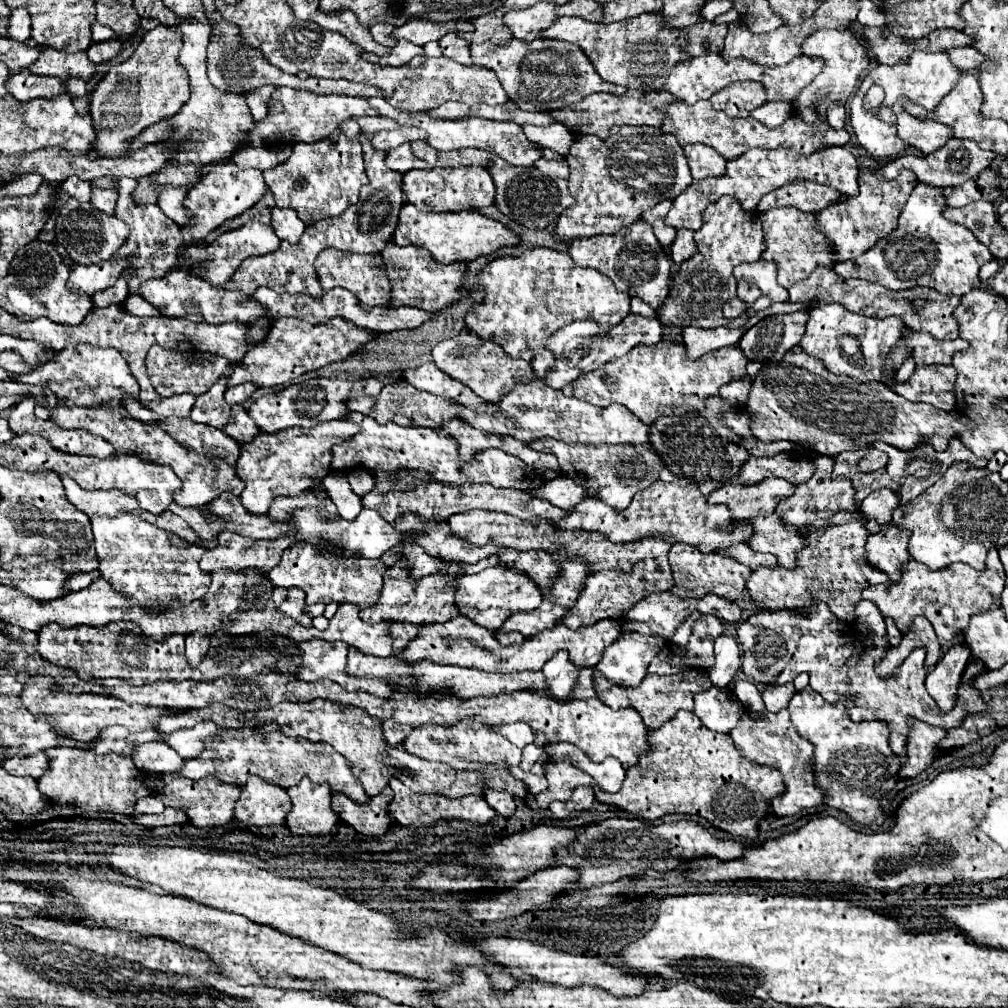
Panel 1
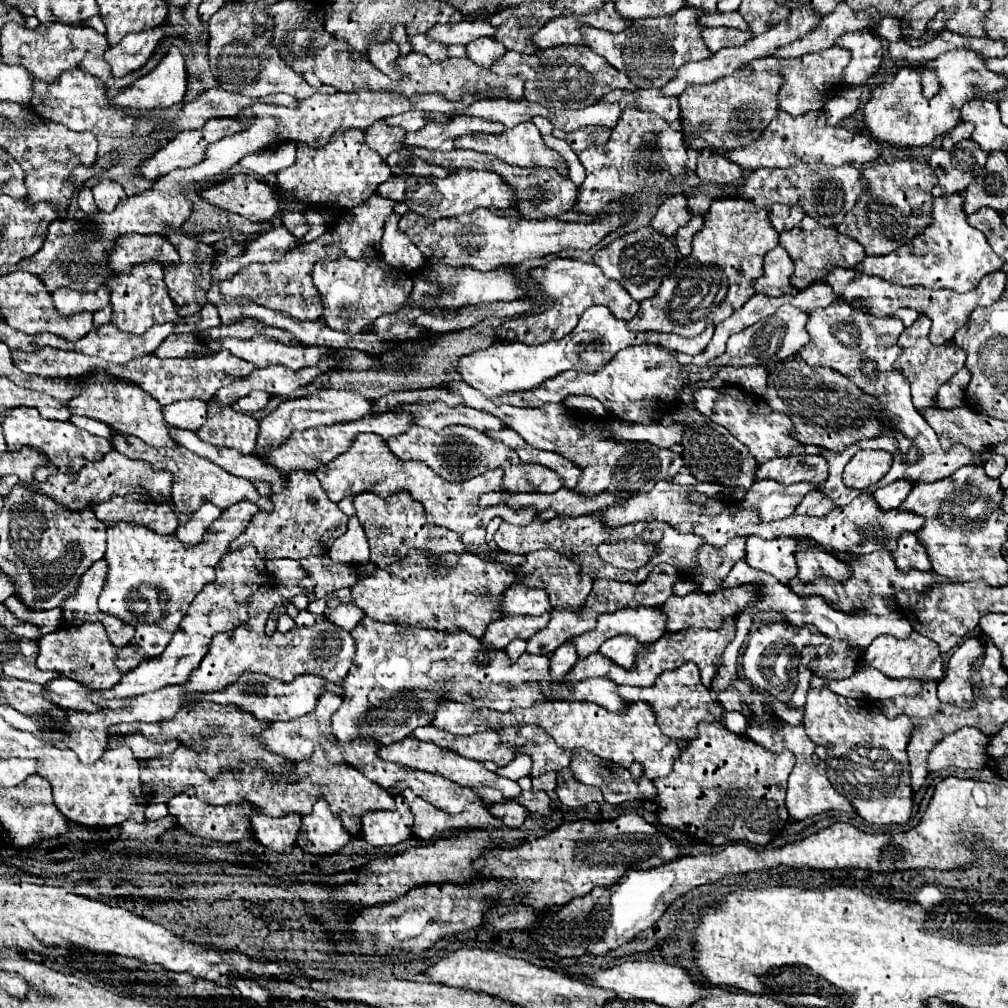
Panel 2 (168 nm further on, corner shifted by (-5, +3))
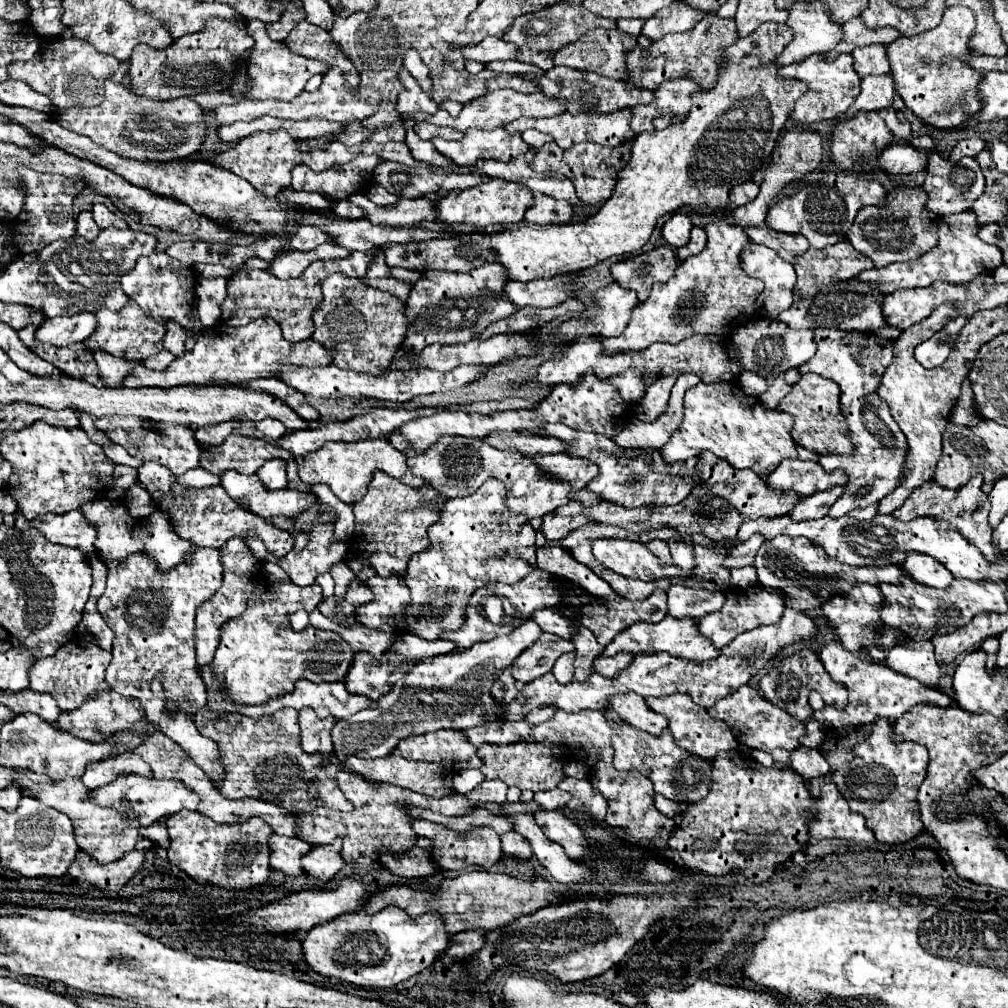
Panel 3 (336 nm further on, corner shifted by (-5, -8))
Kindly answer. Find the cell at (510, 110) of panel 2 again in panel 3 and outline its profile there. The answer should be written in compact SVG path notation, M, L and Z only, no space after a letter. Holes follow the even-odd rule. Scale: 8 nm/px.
M620 109L620 111L614 111L610 115L570 115L570 113L562 113L558 117L542 117L542 119L521 117L506 124L504 128L510 134L522 133L526 129L540 129L540 131L552 135L556 145L562 147L562 149L568 149L568 147L582 143L582 141L600 143L604 147L618 147L618 145L634 141L634 131L630 131L630 119L632 119L632 109Z

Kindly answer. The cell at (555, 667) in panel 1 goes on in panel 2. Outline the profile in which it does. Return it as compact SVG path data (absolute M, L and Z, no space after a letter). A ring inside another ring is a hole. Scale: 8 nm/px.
M562 644L550 658L550 676L552 676L552 680L562 680L572 670L576 660L578 660L578 656L576 656L574 644Z

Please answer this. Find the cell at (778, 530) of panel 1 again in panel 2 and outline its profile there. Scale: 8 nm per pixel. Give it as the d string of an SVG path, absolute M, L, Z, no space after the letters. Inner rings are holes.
M798 540L798 578L802 582L812 582L814 578L834 578L834 580L846 580L850 576L850 570L844 562L836 560L828 552L824 552L818 546L806 544L806 540Z

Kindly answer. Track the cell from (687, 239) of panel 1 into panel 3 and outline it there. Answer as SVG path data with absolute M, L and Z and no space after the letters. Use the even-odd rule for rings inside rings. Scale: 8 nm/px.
M692 227L692 235L690 235L690 243L678 249L678 257L684 261L686 257L698 255L702 249L706 247L706 233L702 227Z

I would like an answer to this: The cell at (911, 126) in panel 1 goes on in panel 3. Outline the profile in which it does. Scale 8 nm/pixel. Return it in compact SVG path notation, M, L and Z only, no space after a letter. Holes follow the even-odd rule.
M970 137L970 139L964 139L960 141L952 153L950 153L950 159L956 159L956 157L976 157L980 151L984 149L984 141L980 137Z

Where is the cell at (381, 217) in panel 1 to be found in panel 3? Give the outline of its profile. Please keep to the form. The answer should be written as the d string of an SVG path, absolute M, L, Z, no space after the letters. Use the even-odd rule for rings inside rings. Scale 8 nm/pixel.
M352 253L346 259L316 261L300 277L288 279L288 281L280 281L276 275L272 275L268 271L240 269L236 275L232 275L228 279L228 297L222 303L222 321L230 327L240 327L252 319L268 315L280 325L286 341L290 341L290 343L306 341L314 333L312 313L314 313L314 307L318 307L318 299L322 299L322 279L326 279L326 275L332 275L332 273L364 277L372 259L374 259L374 255L370 255L370 253L366 253L366 255Z

